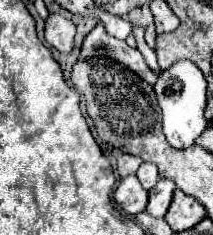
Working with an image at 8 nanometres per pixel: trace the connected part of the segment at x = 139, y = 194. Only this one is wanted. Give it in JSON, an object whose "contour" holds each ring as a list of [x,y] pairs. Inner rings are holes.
{"contour":[[[137,175],[123,177],[113,193],[113,199],[119,205],[119,209],[131,217],[145,211],[147,207],[147,191],[141,187]]]}

